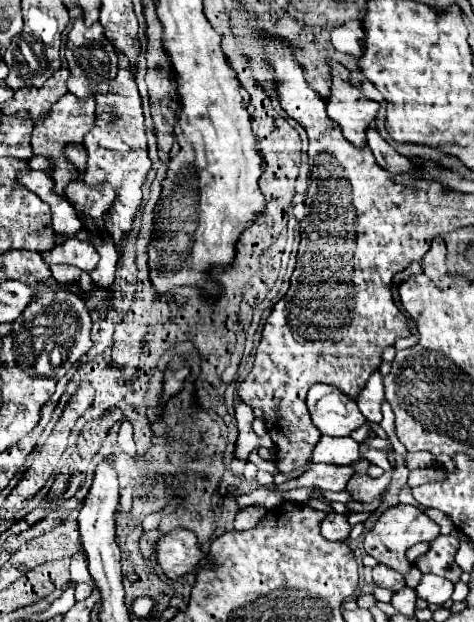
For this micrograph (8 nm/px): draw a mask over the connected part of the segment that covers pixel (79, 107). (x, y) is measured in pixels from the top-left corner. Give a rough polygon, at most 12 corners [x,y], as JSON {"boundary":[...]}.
{"boundary":[[61,97],[35,123],[33,153],[55,163],[55,191],[63,195],[75,169],[55,139],[89,133],[95,99]]}

